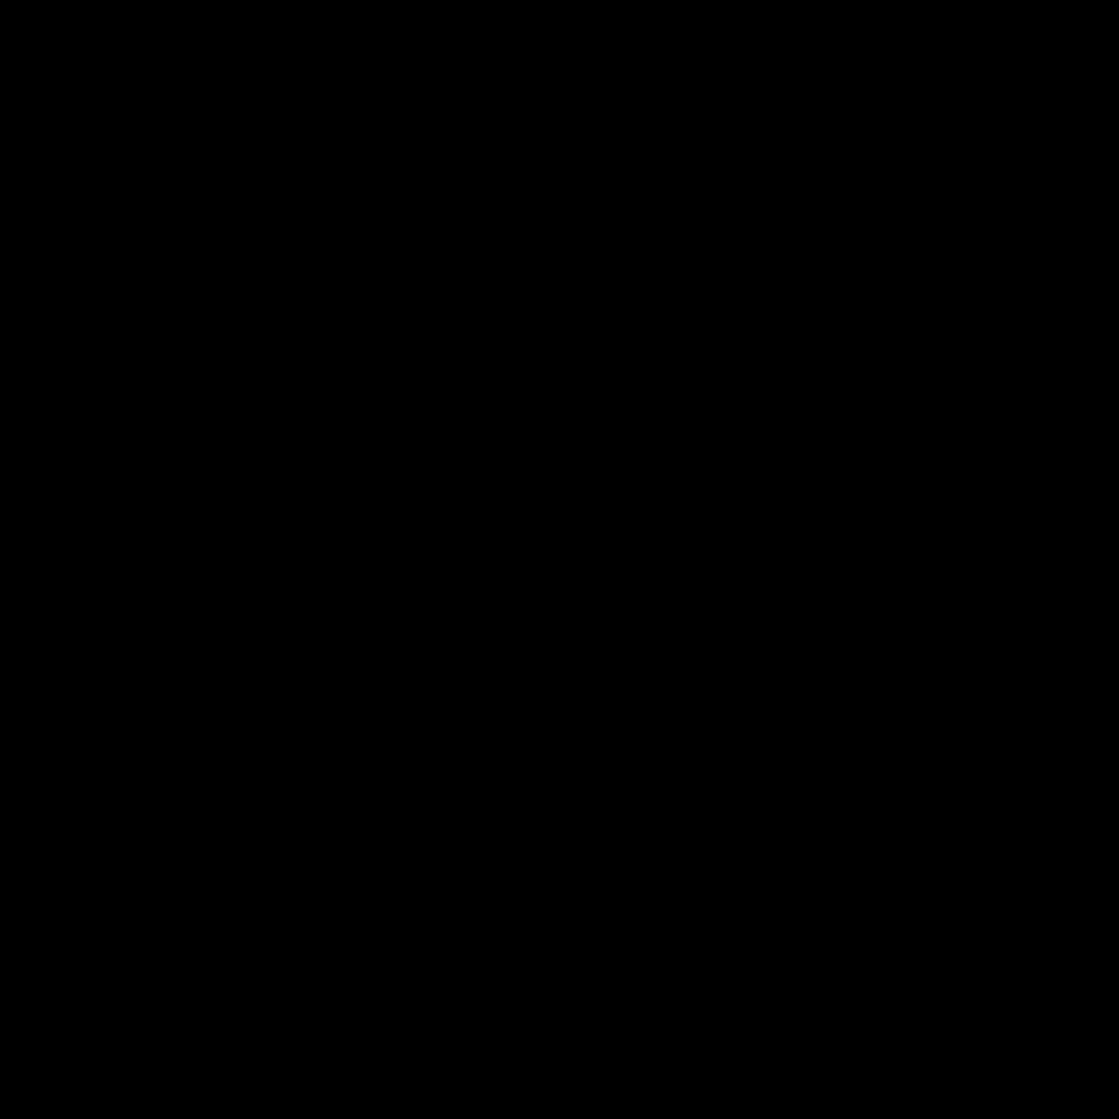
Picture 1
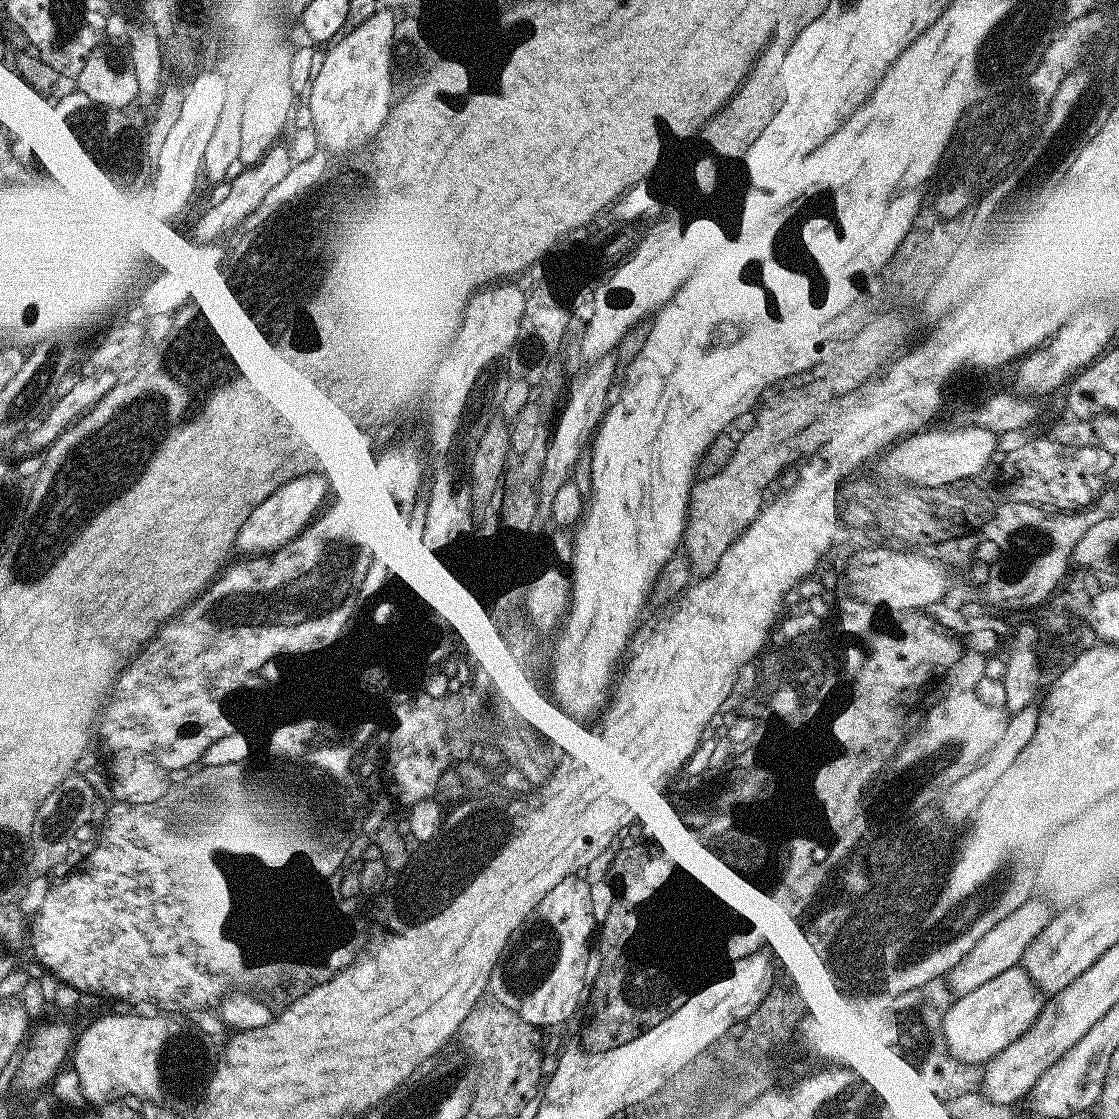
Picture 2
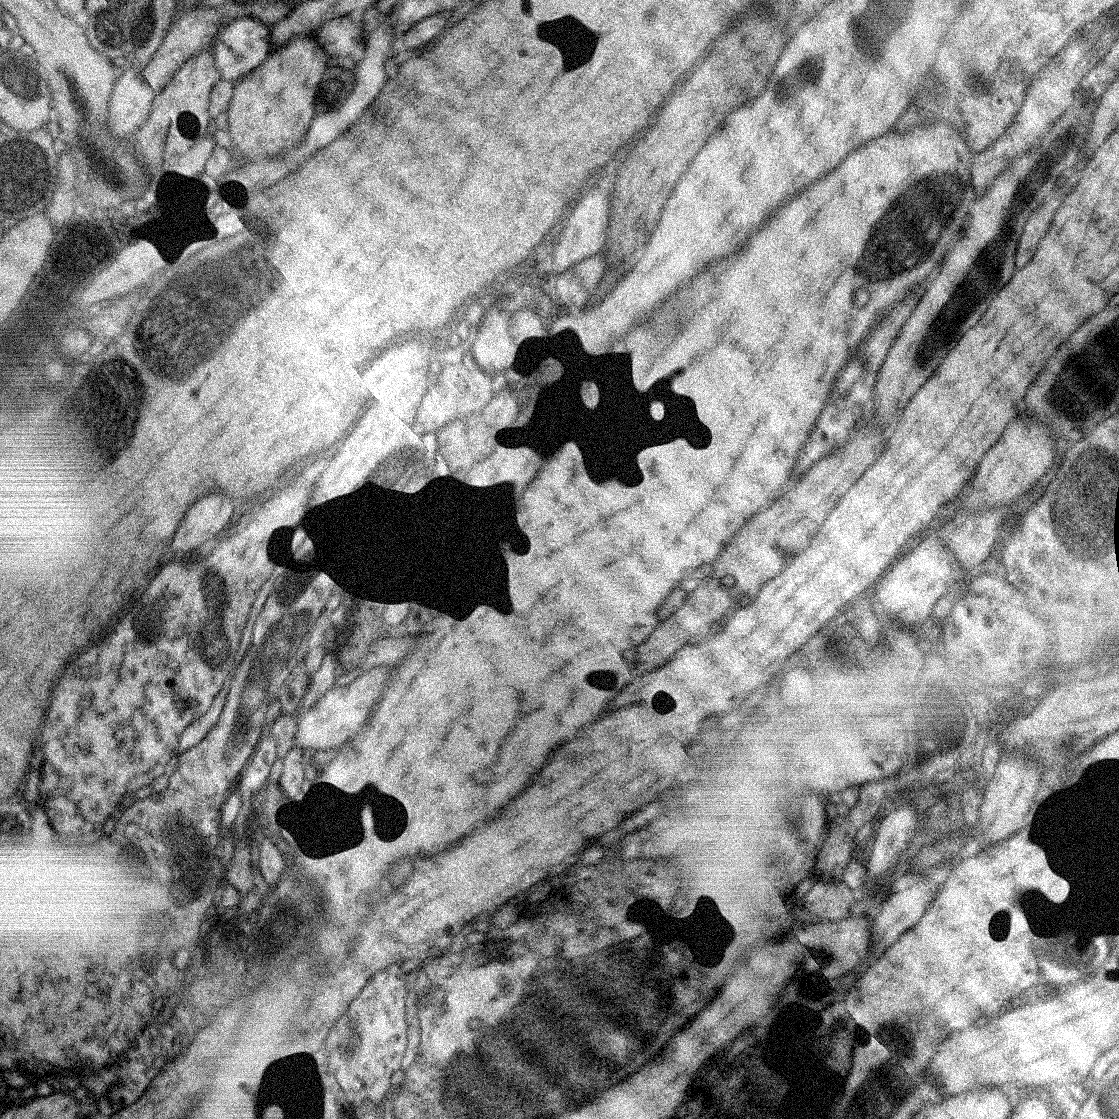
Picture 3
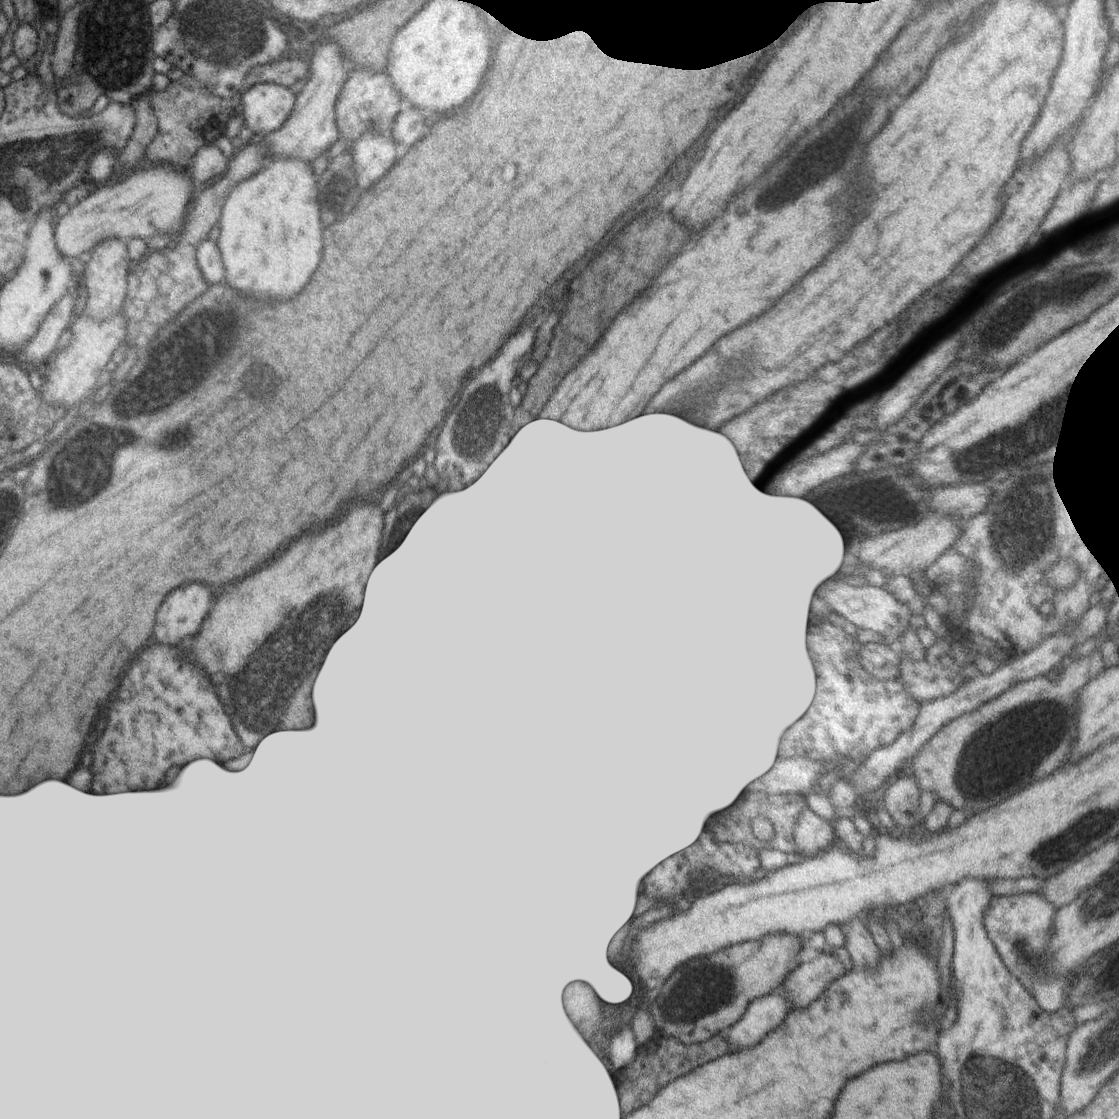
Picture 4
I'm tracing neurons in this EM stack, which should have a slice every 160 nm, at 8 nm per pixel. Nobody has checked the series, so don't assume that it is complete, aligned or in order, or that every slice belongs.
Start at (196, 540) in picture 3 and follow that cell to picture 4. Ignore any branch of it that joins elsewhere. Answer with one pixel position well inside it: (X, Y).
(185, 614)

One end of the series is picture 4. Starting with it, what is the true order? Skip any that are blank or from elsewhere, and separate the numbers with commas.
4, 2, 3

